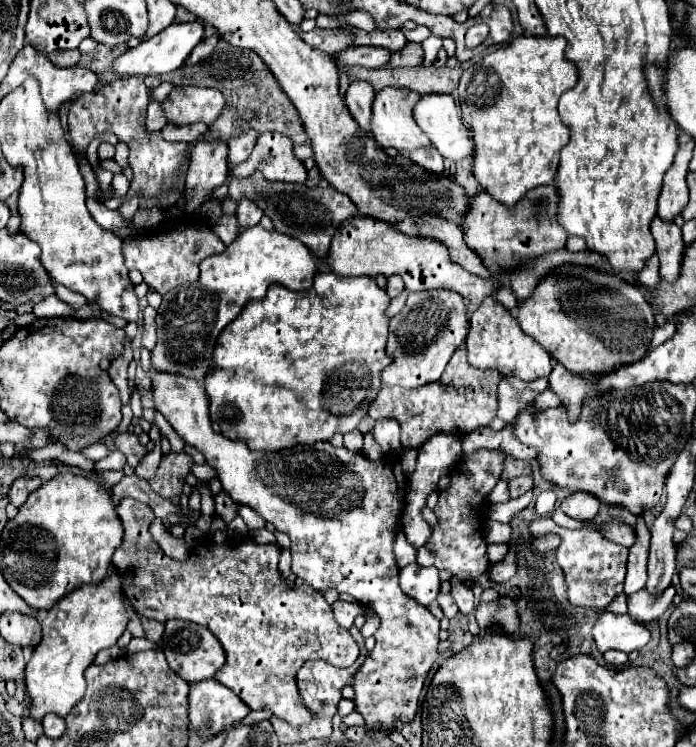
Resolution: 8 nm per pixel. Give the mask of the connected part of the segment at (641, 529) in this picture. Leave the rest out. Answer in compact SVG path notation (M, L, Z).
M640 517L636 523L636 533L638 539L636 543L630 547L630 555L628 555L628 575L624 581L624 593L632 595L640 589L644 589L646 585L646 563L648 563L648 549L650 549L650 531L646 529L644 519Z

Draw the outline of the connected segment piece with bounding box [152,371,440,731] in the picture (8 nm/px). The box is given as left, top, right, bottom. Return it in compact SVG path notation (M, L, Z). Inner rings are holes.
M156 371L152 373L152 393L154 393L154 407L158 411L162 411L162 415L170 421L170 425L176 429L176 433L192 447L196 447L198 451L204 453L208 465L212 465L216 471L218 471L218 479L224 487L224 491L236 501L236 503L244 503L248 507L252 507L260 517L264 517L266 521L270 521L278 531L284 531L290 535L292 539L292 573L300 579L304 579L308 585L312 585L314 589L318 589L320 593L324 593L326 589L334 589L338 593L350 593L356 601L368 601L368 607L380 617L380 627L378 631L374 633L376 637L376 647L374 651L366 657L364 665L360 667L360 671L356 673L356 679L354 679L354 691L356 691L356 711L364 715L366 719L366 727L368 729L392 729L396 727L398 719L402 723L410 723L414 713L416 713L416 707L418 707L418 695L422 691L422 685L426 681L426 675L428 671L432 669L434 661L438 659L438 643L440 643L440 621L428 611L428 607L416 603L412 597L408 597L402 589L400 589L400 581L398 581L398 573L400 573L400 567L396 563L396 557L394 557L394 541L396 541L396 533L400 529L400 515L402 515L402 509L406 505L406 475L402 471L402 459L398 453L390 453L390 455L384 455L382 459L378 461L370 461L364 453L360 451L348 451L346 447L334 447L330 441L318 441L314 445L296 445L296 447L290 447L290 449L280 449L280 451L252 451L246 443L242 441L232 441L232 439L226 439L224 435L220 433L214 433L212 425L210 425L210 417L208 417L208 395L204 391L204 385L192 377L186 377L186 375L180 375L180 373L164 373L164 371Z

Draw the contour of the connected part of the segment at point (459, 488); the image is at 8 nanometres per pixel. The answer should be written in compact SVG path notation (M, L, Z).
M478 453L478 457L462 457L460 463L452 471L452 483L448 489L440 491L438 505L434 509L436 517L440 519L438 527L432 527L432 537L426 543L436 555L436 567L448 569L454 573L452 579L452 597L456 599L462 613L472 613L476 607L476 597L470 587L462 583L462 579L478 579L488 567L488 553L486 541L482 535L482 495L490 493L500 479L502 453Z

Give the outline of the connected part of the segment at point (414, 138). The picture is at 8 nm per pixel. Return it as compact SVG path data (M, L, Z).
M386 87L374 97L374 111L372 111L372 135L380 147L396 147L400 153L408 153L418 147L430 147L430 139L414 121L414 105L418 103L420 95L410 89L394 89Z

